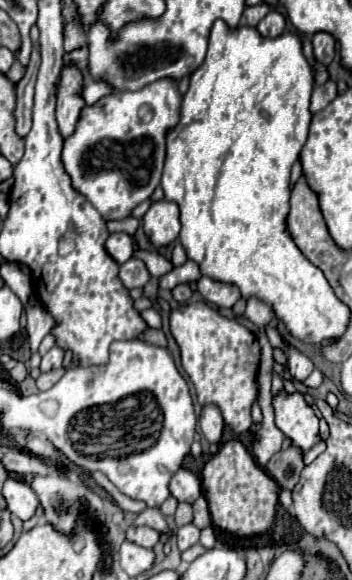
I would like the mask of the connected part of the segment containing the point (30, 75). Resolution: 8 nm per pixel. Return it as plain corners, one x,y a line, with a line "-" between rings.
38,43
32,49
32,59
28,63
28,71
24,79
18,83
16,91
16,131
18,135
26,137
32,125
32,97
34,97
34,83
36,83
36,73
40,67
40,47

